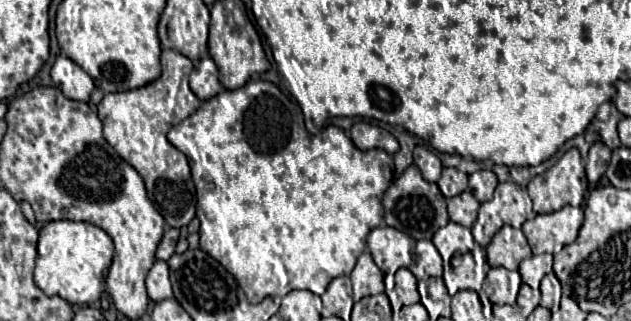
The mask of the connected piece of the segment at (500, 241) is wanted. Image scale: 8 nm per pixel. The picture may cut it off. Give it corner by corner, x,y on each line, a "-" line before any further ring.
503,226
485,250
489,266
503,266
507,270
517,270
519,262
531,256
523,231
513,226

